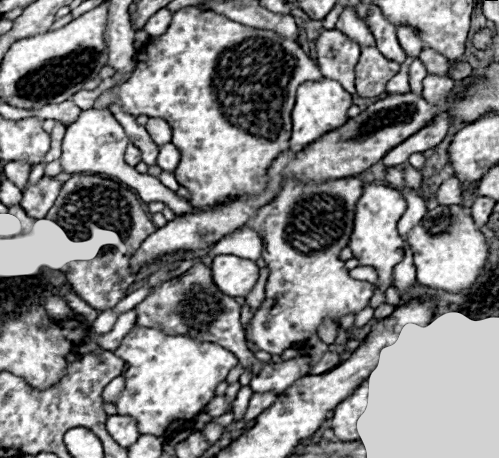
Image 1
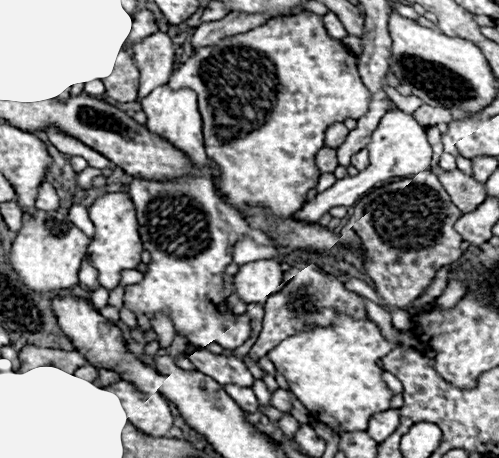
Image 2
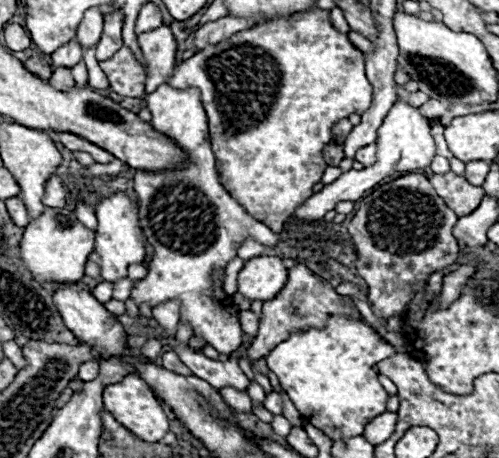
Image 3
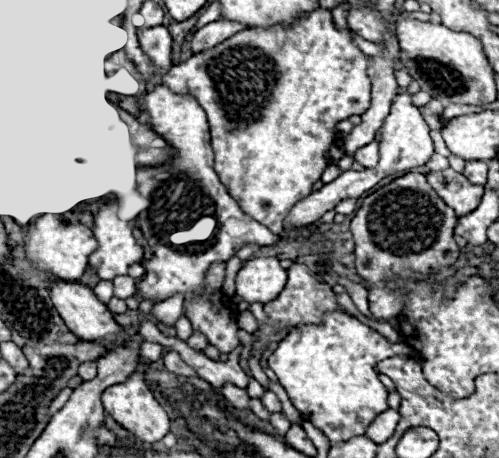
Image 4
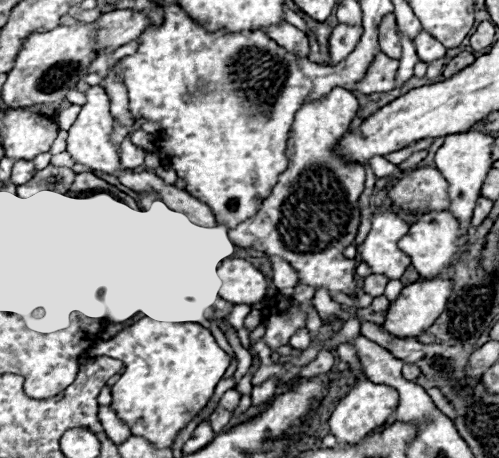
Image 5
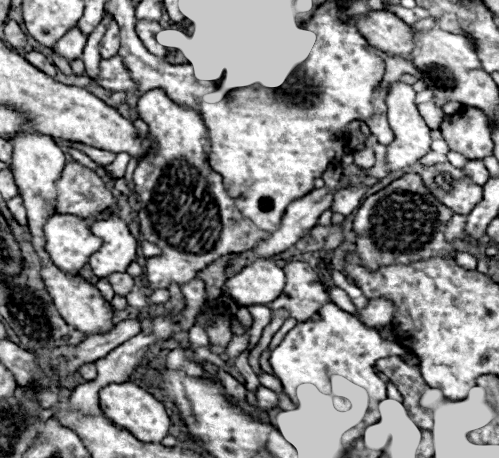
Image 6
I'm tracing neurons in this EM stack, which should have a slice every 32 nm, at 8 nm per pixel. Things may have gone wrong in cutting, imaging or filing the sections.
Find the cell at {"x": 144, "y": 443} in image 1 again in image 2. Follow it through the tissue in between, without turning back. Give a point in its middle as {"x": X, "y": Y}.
{"x": 360, "y": 448}

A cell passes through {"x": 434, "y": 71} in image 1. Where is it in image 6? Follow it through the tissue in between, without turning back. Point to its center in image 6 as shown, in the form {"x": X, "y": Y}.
{"x": 71, "y": 47}

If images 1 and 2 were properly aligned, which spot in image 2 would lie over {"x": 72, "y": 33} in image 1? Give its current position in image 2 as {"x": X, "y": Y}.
{"x": 421, "y": 38}

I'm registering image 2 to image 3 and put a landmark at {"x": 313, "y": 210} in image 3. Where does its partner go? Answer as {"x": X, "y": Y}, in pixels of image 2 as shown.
{"x": 308, "y": 215}

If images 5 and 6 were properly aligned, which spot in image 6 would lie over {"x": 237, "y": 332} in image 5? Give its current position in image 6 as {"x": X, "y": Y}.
{"x": 261, "y": 332}

